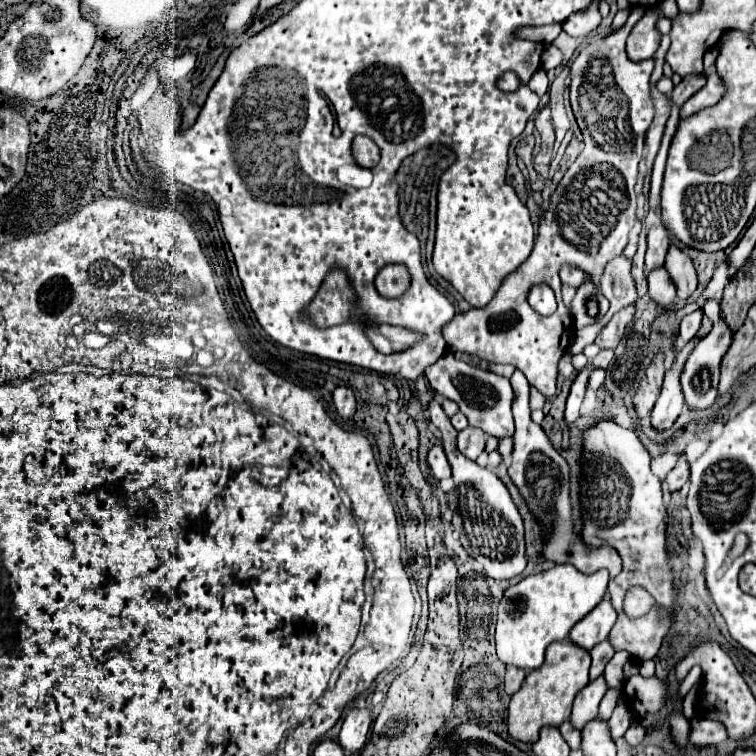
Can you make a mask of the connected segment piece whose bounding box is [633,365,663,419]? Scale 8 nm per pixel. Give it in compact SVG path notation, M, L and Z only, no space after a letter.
M649 365L647 373L645 373L645 379L641 381L639 393L633 399L635 409L637 409L641 419L645 419L649 415L649 411L653 409L653 405L659 397L661 383L663 383L663 375L659 375L659 371L663 371L663 365Z

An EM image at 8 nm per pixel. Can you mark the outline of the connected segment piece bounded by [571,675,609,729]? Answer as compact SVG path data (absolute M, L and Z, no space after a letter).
M601 675L601 677L597 677L597 679L589 681L589 683L577 693L577 697L575 697L575 701L573 701L573 713L571 713L571 723L573 723L573 727L581 729L587 721L591 721L591 719L597 715L597 711L599 711L599 701L601 701L601 697L605 695L607 689L609 689L609 687L607 687L607 681L605 681L605 677Z

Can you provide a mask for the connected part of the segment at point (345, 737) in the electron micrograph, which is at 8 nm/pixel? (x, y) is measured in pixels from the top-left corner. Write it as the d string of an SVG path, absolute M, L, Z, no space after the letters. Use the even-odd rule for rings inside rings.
M357 705L347 713L339 733L339 743L347 753L355 753L365 745L371 721L373 711L367 705Z

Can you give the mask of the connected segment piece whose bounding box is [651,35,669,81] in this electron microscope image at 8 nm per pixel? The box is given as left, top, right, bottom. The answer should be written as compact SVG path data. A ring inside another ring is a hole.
M663 35L661 45L659 45L657 53L653 55L653 61L655 61L655 71L653 71L651 81L657 81L657 79L663 75L663 63L665 63L665 53L667 53L667 49L669 49L669 37L667 37L667 35Z

